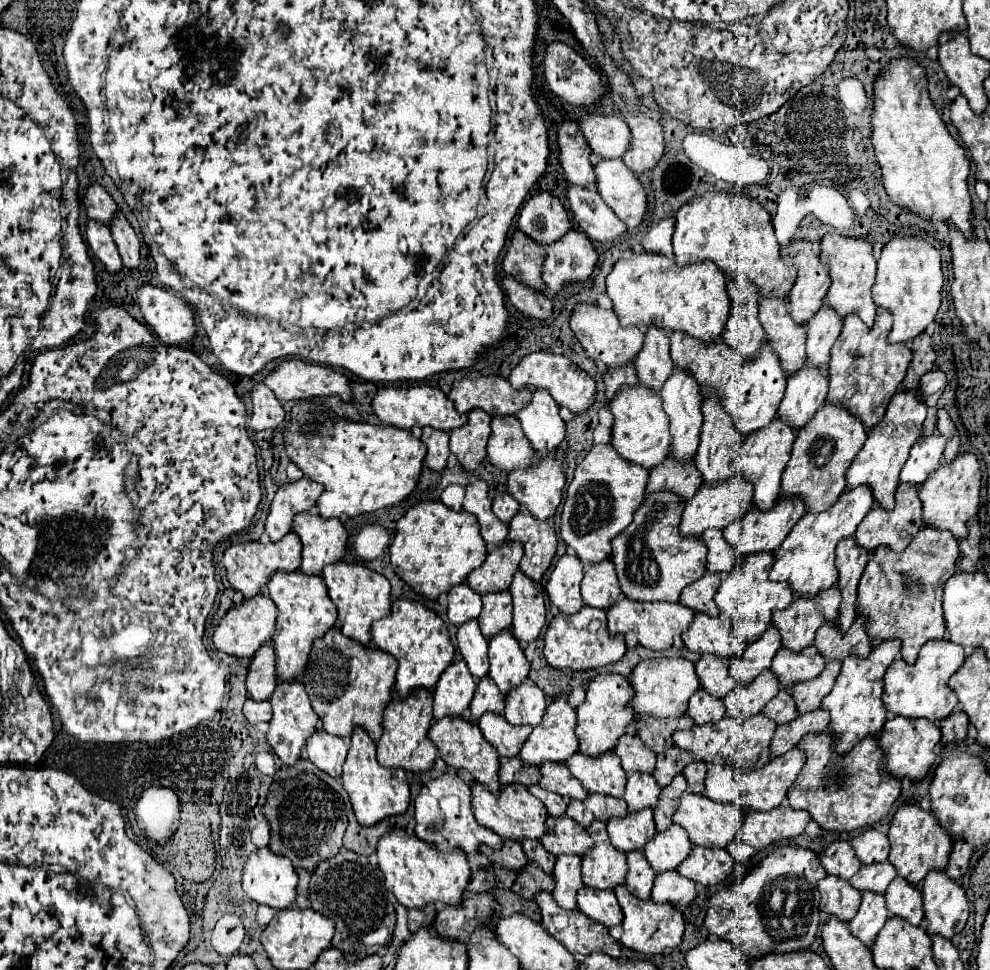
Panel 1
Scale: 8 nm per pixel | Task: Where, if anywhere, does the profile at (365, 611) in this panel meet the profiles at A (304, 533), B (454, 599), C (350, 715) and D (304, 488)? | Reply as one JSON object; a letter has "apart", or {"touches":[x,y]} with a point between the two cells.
{"A":{"touches":[330,564]},"B":"apart","C":{"touches":[351,637]},"D":"apart"}

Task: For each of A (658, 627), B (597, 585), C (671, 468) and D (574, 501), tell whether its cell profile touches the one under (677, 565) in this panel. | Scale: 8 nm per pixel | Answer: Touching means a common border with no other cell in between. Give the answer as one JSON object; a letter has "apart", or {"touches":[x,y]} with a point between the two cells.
{"A":{"touches":[648,601]},"B":{"touches":[616,575]},"C":{"touches":[669,492]},"D":{"touches":[625,527]}}

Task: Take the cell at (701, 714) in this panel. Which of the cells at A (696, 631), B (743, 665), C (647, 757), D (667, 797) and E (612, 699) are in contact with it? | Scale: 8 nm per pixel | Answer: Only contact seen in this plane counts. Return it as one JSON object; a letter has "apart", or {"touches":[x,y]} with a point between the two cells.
{"A":"apart","B":"apart","C":"apart","D":"apart","E":"apart"}

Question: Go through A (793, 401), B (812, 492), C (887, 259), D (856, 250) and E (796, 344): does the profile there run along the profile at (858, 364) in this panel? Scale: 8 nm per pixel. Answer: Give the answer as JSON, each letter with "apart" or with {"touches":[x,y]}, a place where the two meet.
{"A":{"touches":[828,385]},"B":{"touches":[850,411]},"C":{"touches":[891,327]},"D":{"touches":[861,318]},"E":"apart"}

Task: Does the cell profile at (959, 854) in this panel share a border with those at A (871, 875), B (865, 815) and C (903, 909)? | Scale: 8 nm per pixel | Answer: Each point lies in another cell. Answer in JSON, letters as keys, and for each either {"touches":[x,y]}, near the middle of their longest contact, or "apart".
{"A":"apart","B":"apart","C":"apart"}

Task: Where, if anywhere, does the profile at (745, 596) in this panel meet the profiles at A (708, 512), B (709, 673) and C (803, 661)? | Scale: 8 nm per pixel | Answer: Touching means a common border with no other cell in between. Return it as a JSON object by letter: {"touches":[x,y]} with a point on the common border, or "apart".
{"A":"apart","B":"apart","C":"apart"}

